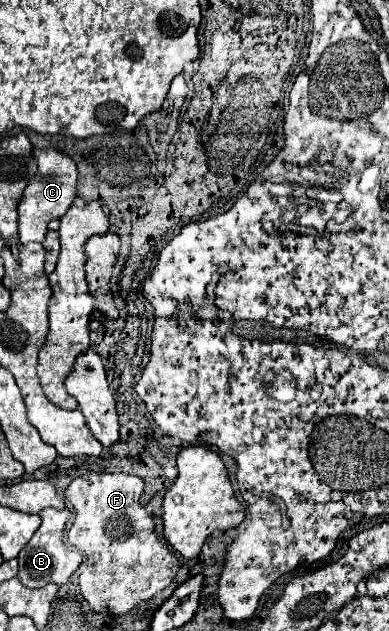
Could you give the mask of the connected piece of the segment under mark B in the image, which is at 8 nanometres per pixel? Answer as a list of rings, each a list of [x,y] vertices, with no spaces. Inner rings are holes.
[[[45,508],[39,512],[39,516],[43,520],[39,530],[33,534],[29,544],[17,556],[17,560],[19,560],[19,574],[17,576],[29,588],[43,588],[49,582],[55,582],[61,586],[79,568],[79,564],[83,560],[83,556],[75,548],[67,548],[63,542],[63,532],[65,532],[65,526],[71,518],[71,512],[67,508],[63,508],[63,510]]]

